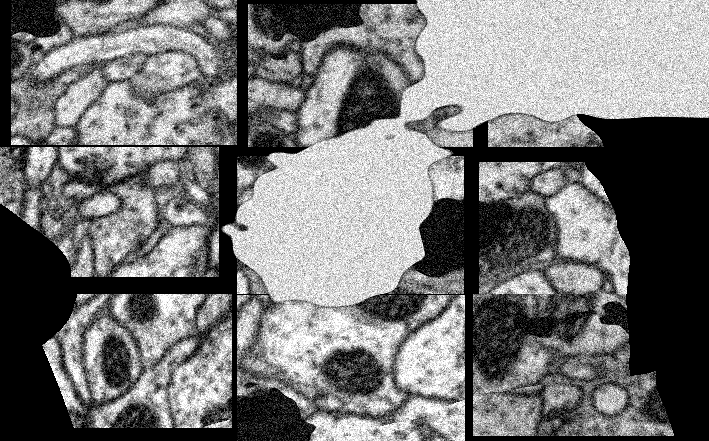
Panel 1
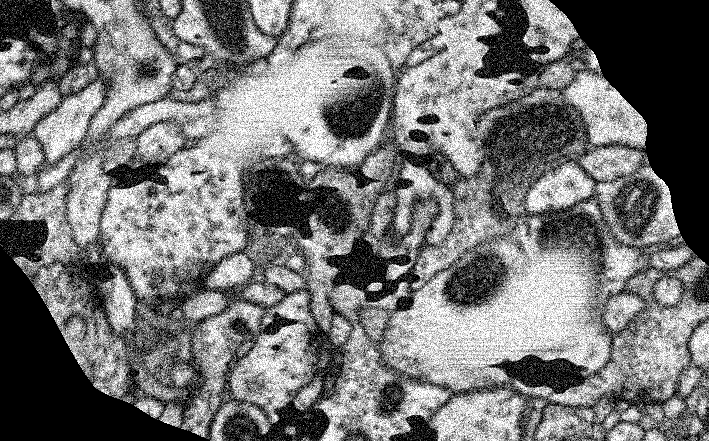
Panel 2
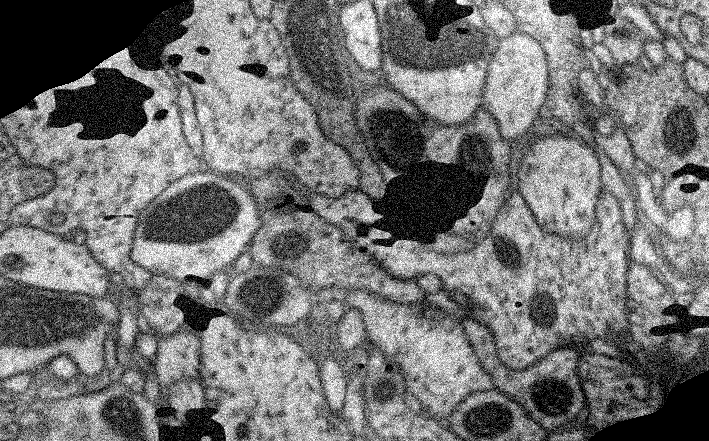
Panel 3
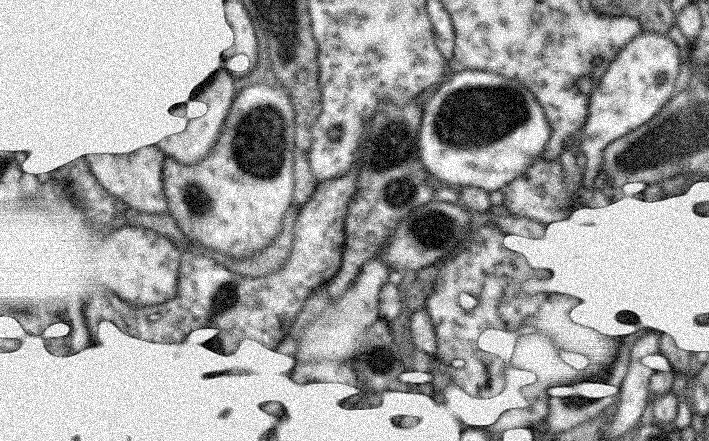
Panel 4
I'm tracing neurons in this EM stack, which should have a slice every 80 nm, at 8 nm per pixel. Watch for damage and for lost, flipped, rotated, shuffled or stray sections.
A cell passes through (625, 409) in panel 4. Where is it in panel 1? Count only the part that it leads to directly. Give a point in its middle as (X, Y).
(87, 17)

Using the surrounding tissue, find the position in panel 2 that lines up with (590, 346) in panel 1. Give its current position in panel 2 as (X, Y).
(660, 234)

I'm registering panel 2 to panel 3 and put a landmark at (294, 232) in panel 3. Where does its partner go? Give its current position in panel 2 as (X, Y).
(352, 202)

